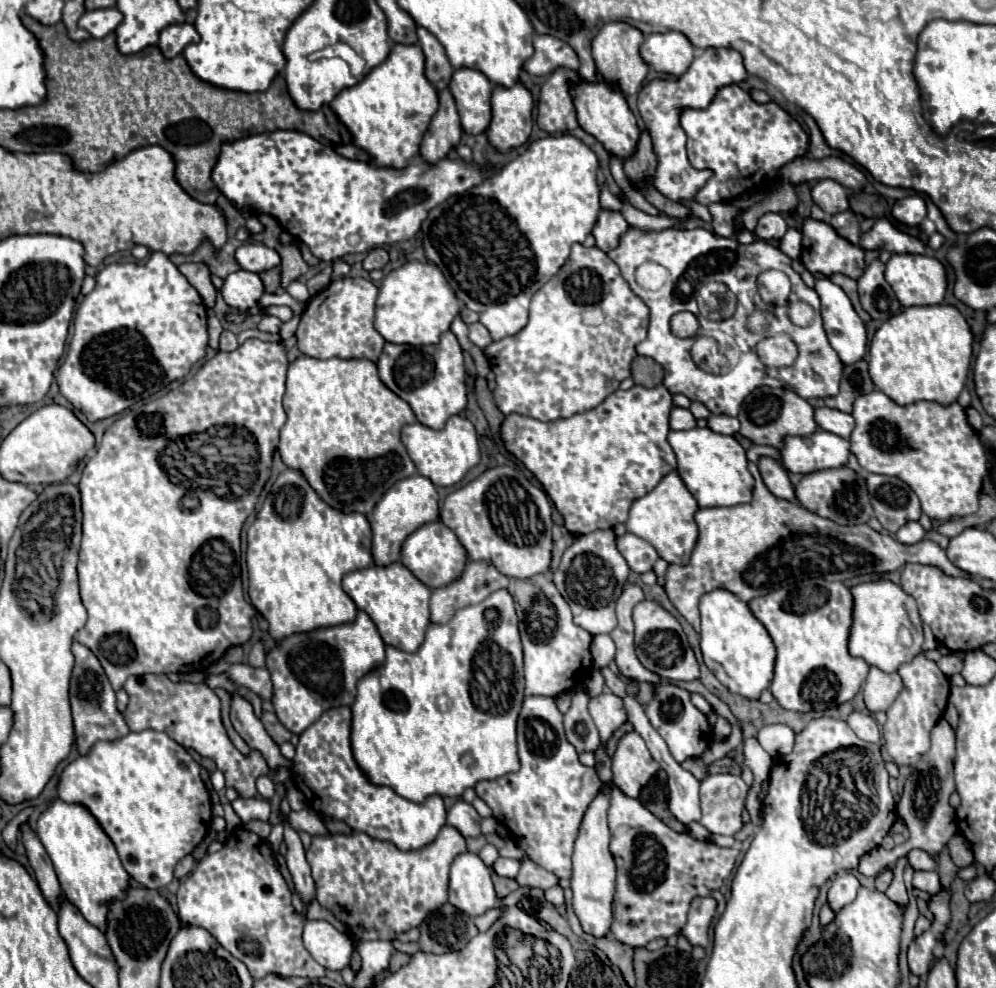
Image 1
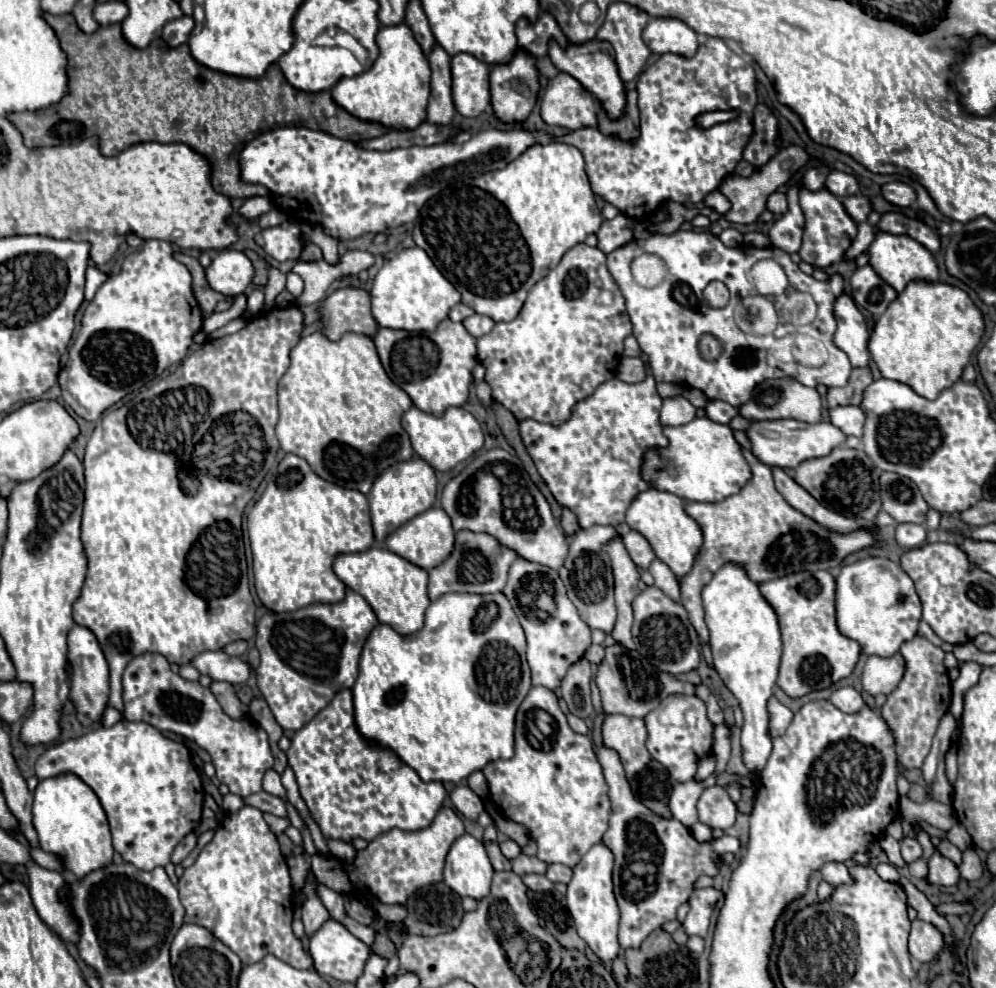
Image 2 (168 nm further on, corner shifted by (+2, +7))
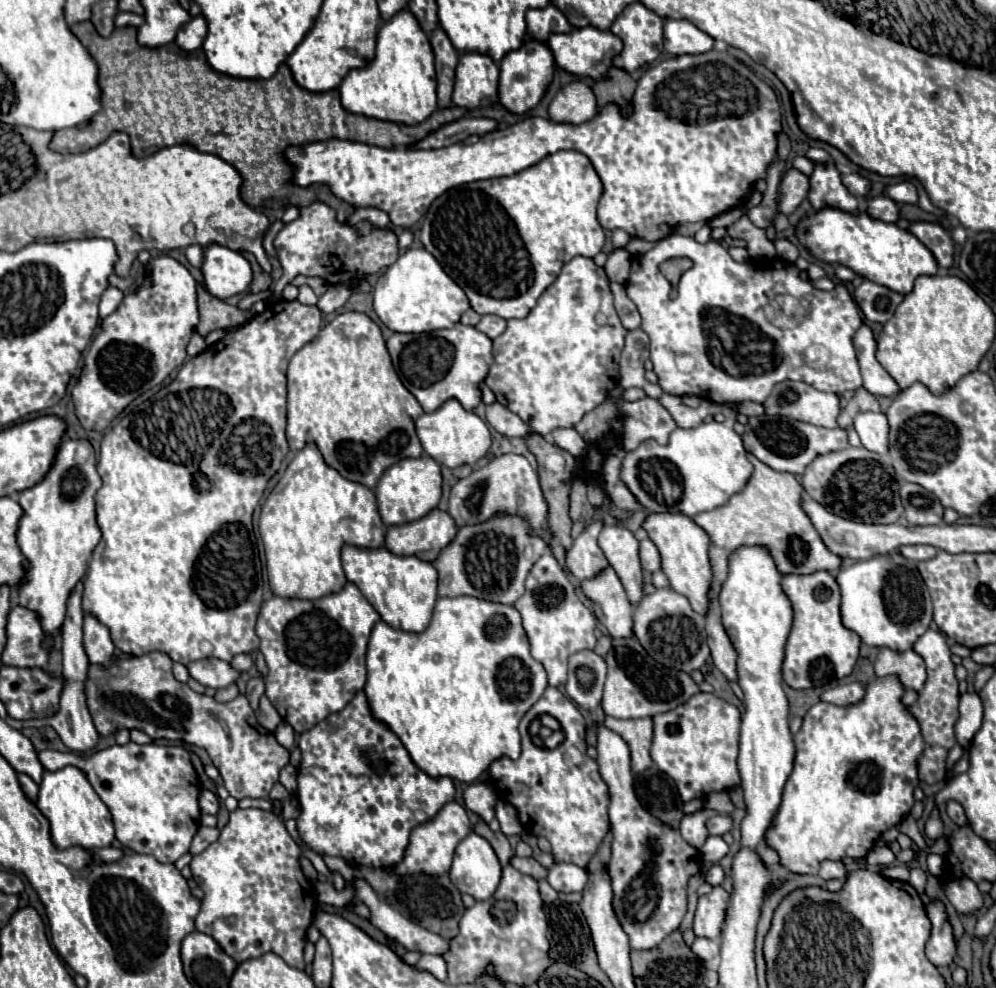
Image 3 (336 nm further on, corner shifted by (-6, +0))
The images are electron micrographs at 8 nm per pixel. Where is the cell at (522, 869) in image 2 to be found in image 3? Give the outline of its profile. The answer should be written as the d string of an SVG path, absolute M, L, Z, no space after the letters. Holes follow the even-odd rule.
M512 856L512 858L510 858L510 864L512 864L516 870L520 870L520 872L524 872L524 874L534 876L536 880L546 878L546 870L544 870L544 868L542 868L534 858L520 858L520 856Z

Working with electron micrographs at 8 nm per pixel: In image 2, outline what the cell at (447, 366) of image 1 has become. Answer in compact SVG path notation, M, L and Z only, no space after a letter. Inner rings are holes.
M444 319L434 333L380 329L374 337L374 345L388 377L404 389L412 403L424 413L442 417L450 405L462 405L468 399L470 377L476 365L476 339L462 323Z

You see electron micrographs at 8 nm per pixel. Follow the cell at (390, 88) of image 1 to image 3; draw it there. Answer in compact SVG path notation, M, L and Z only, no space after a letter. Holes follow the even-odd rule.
M400 10L394 18L384 22L378 30L376 54L362 68L354 68L340 84L342 106L352 114L364 114L378 120L390 120L400 124L420 124L426 120L436 108L436 72L434 72L434 54L426 32L420 28L418 20L410 10Z

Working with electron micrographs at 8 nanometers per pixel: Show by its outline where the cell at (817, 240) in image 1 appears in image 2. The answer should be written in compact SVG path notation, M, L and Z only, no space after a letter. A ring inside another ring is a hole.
M800 189L798 197L800 197L800 207L802 207L804 219L806 219L804 239L802 239L802 247L798 251L802 261L810 263L812 267L820 267L820 269L844 261L846 251L850 249L850 245L856 239L856 223L850 219L850 215L846 213L840 199L834 197L828 189L820 189L816 193Z

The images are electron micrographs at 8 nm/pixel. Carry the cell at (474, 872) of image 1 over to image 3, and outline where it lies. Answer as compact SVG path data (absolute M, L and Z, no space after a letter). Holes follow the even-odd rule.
M470 832L456 848L450 868L450 880L460 892L476 900L488 900L500 884L502 866L490 842L476 832Z

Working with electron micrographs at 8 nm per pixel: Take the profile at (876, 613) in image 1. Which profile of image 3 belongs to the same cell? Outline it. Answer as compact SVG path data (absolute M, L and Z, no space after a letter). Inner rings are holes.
M900 552L874 556L840 568L836 582L842 590L842 622L858 632L868 646L894 648L904 652L922 636L932 622L932 600L928 588L916 568L916 562L906 560Z

